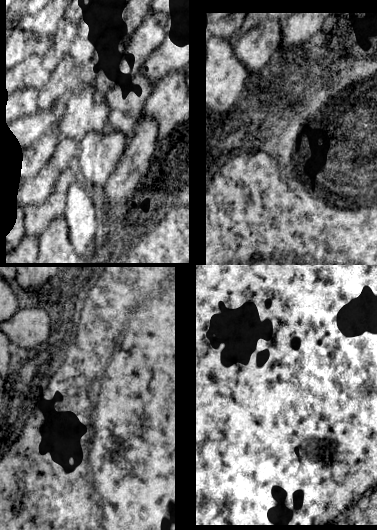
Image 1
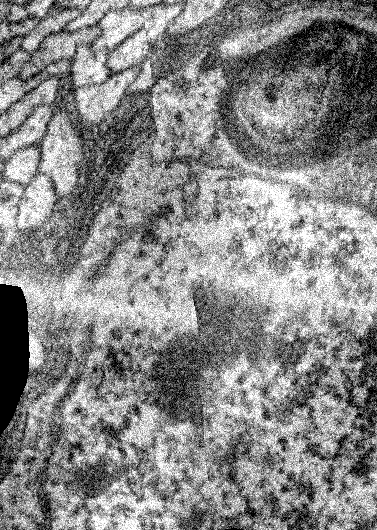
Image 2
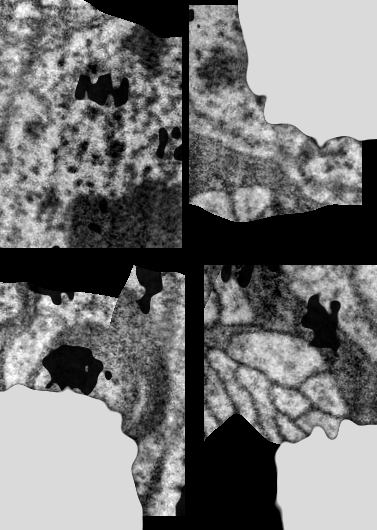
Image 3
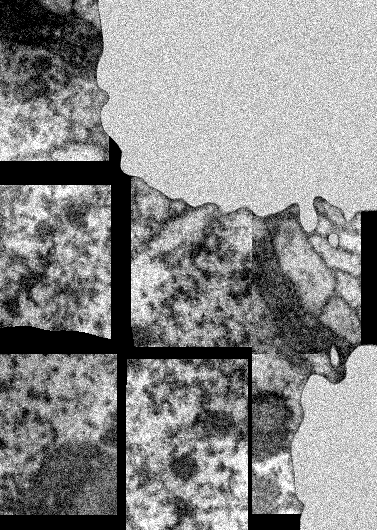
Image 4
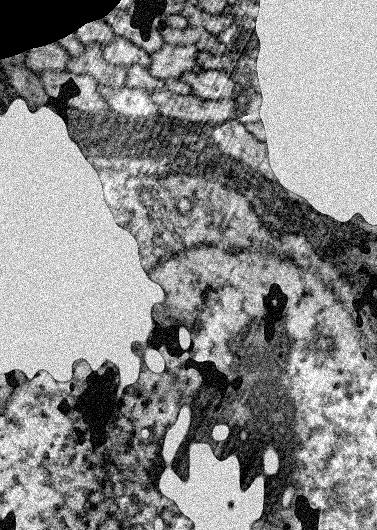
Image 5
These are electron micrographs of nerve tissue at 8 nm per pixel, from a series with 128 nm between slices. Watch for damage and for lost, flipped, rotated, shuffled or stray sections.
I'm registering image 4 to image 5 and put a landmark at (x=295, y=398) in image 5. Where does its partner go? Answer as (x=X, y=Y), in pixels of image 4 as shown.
(x=276, y=485)

